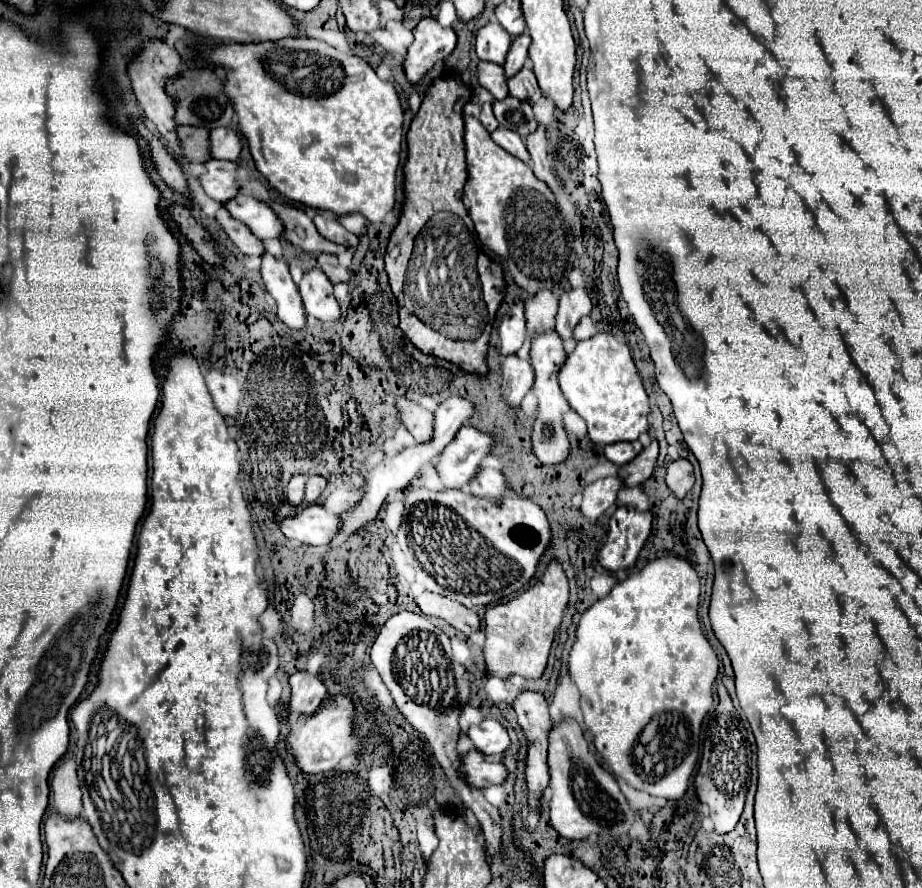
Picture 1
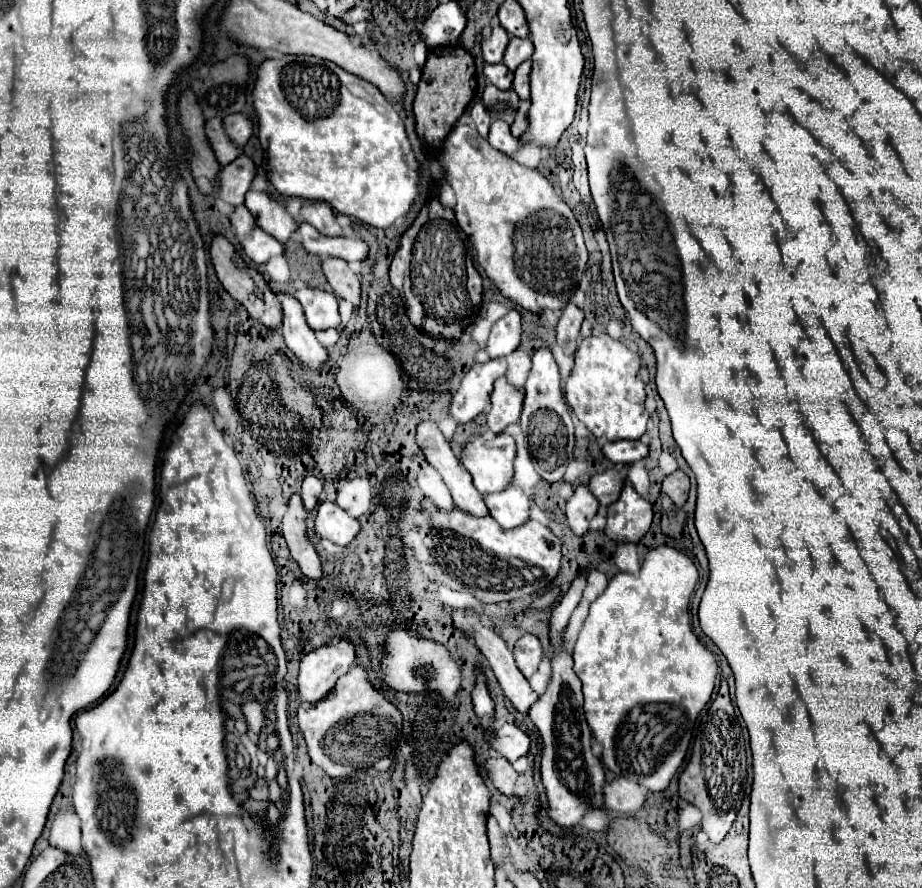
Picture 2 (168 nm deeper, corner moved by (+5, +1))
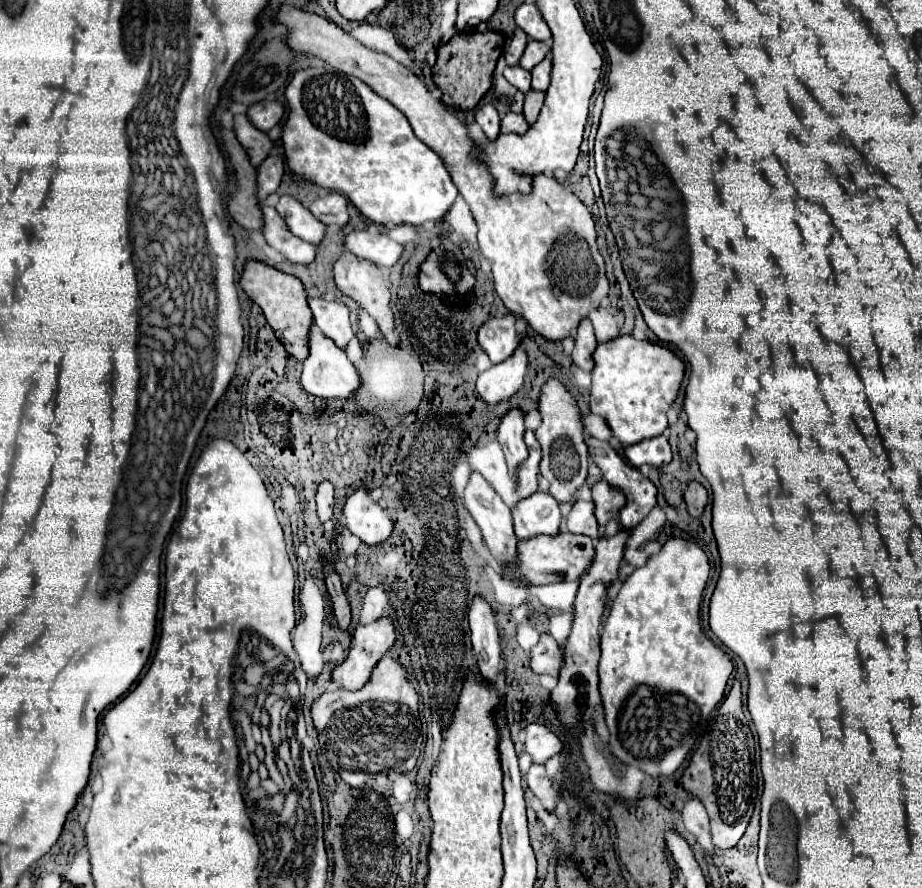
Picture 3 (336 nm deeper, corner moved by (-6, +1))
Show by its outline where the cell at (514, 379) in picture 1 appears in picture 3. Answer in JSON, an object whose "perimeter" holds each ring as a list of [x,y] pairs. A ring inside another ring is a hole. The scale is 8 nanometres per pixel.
{"perimeter":[[[513,407],[505,413],[499,425],[499,443],[503,447],[509,473],[515,477],[515,469],[521,461],[527,457],[527,447],[523,443],[523,433],[525,433],[525,413],[519,407]]]}

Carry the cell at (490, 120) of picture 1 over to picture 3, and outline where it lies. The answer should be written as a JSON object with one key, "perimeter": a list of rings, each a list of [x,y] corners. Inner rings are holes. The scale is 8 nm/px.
{"perimeter":[[[487,103],[475,111],[475,121],[481,125],[481,129],[485,131],[485,135],[491,141],[495,141],[499,137],[499,121],[501,119],[499,119],[497,109],[491,103]]]}

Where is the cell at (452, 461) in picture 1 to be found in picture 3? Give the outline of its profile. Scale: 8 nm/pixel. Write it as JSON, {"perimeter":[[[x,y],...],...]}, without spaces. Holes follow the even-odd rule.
{"perimeter":[[[525,431],[525,445],[529,449],[529,457],[517,467],[515,477],[515,491],[519,497],[529,497],[537,491],[537,473],[541,459],[541,447],[537,445],[533,431]]]}

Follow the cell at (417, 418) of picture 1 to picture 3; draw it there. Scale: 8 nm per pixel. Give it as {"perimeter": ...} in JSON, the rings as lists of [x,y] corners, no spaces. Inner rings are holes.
{"perimeter":[[[473,471],[471,479],[467,483],[467,489],[463,491],[463,503],[469,509],[469,513],[473,515],[473,519],[477,521],[477,525],[481,527],[483,539],[491,551],[491,555],[497,559],[499,565],[505,565],[509,561],[515,559],[515,545],[517,545],[517,537],[513,533],[513,519],[511,519],[511,509],[503,503],[503,499],[497,495],[497,491],[483,479],[481,473]]]}

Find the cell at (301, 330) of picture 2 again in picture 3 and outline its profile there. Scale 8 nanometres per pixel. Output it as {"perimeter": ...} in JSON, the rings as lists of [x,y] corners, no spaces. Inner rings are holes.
{"perimeter":[[[311,325],[309,329],[309,355],[303,361],[303,373],[301,373],[301,385],[307,393],[315,397],[349,397],[359,387],[359,375],[353,367],[353,363],[347,359],[343,349],[333,345],[329,337],[325,337],[317,325]]]}

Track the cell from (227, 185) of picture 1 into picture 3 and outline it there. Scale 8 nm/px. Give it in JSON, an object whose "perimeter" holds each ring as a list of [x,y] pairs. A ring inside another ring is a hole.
{"perimeter":[[[269,155],[259,167],[257,167],[257,201],[263,203],[267,195],[275,193],[281,177],[285,173],[283,159],[279,155]]]}

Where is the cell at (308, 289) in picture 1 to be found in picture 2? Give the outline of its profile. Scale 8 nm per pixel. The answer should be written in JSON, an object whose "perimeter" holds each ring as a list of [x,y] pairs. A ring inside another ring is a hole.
{"perimeter":[[[302,289],[296,291],[294,297],[300,301],[310,329],[326,331],[340,325],[338,301],[332,293],[318,291],[318,289]]]}

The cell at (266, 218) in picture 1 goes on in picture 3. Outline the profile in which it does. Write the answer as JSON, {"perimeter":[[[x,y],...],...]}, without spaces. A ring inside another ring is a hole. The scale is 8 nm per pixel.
{"perimeter":[[[283,195],[283,197],[279,197],[279,203],[275,209],[283,217],[289,231],[295,237],[299,237],[307,243],[313,243],[313,245],[317,245],[323,239],[325,225],[319,219],[315,219],[313,213],[309,209],[305,209],[297,199]]]}

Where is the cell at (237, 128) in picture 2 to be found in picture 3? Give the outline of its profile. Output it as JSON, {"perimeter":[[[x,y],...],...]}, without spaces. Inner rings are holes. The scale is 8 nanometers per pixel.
{"perimeter":[[[261,101],[257,105],[251,105],[247,111],[249,121],[263,133],[269,133],[271,127],[279,123],[283,117],[283,105],[277,101]]]}

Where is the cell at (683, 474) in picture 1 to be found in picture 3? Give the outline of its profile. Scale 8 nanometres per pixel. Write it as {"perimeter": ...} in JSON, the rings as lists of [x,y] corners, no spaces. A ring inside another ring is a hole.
{"perimeter":[[[697,481],[687,483],[687,489],[683,493],[683,501],[687,505],[689,515],[701,517],[705,505],[707,505],[707,491],[705,491],[705,487],[701,483],[697,483]]]}

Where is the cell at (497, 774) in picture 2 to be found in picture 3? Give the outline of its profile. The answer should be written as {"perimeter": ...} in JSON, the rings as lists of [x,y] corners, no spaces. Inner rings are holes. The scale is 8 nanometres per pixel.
{"perimeter":[[[531,765],[527,771],[527,789],[543,803],[543,807],[547,811],[553,811],[555,805],[555,789],[551,787],[551,779],[545,775],[545,767],[543,765]]]}

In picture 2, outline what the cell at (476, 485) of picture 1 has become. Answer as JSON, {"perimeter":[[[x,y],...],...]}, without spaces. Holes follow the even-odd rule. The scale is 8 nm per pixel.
{"perimeter":[[[510,485],[502,493],[490,493],[484,497],[490,515],[502,525],[502,529],[514,529],[530,519],[530,497],[518,487]]]}

